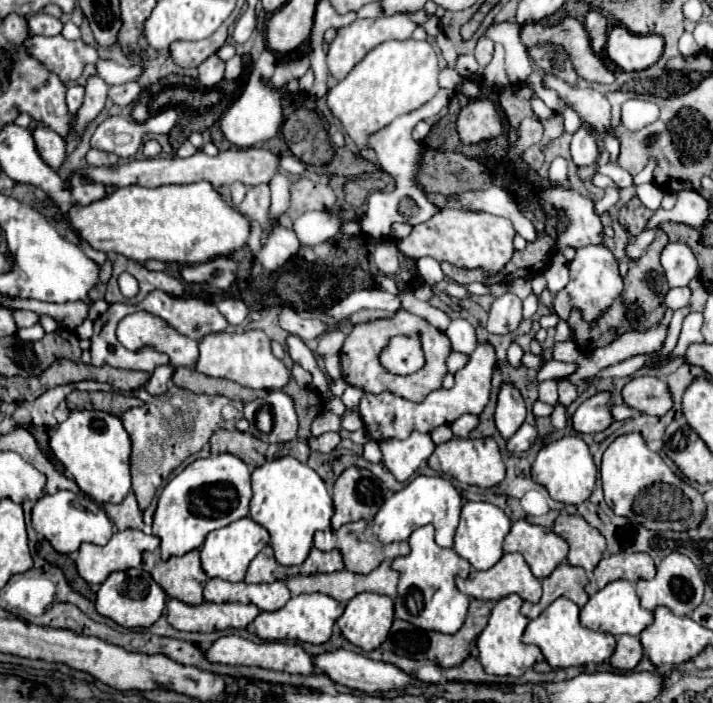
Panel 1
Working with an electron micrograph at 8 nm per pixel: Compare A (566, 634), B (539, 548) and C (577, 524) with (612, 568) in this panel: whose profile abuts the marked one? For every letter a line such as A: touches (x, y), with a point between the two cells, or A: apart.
A: apart
B: apart
C: touches (596, 564)

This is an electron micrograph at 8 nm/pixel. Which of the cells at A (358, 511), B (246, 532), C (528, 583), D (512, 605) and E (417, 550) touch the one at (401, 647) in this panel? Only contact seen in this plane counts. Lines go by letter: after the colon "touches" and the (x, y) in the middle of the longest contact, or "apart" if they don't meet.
A: apart
B: apart
C: touches (482, 599)
D: touches (484, 626)
E: touches (436, 630)

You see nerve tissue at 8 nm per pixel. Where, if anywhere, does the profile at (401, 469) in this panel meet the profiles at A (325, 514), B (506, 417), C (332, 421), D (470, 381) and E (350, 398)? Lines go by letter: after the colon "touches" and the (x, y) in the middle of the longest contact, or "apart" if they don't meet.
A: apart
B: apart
C: apart
D: touches (405, 437)
E: apart

